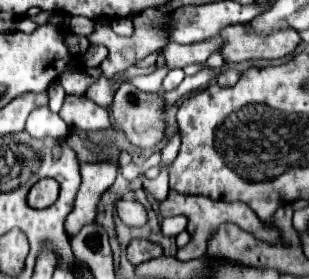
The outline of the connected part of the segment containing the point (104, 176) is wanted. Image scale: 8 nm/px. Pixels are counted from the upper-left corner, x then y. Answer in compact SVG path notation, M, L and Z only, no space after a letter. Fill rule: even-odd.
M94 162L80 164L82 184L74 202L72 212L64 220L64 228L68 238L74 238L82 226L96 222L96 208L102 194L114 184L118 166L112 162Z

